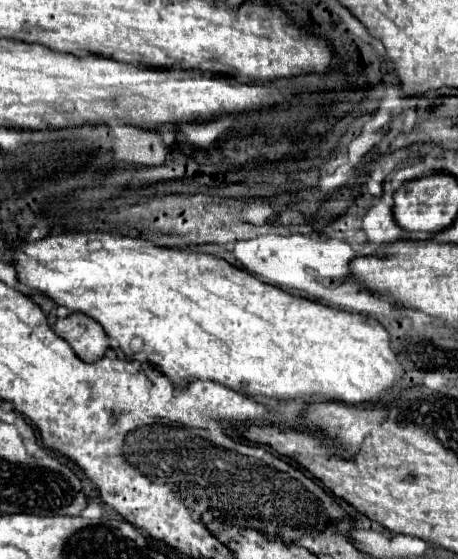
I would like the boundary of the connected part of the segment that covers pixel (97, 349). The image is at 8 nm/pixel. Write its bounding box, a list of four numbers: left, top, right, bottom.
[52,313,110,363]

